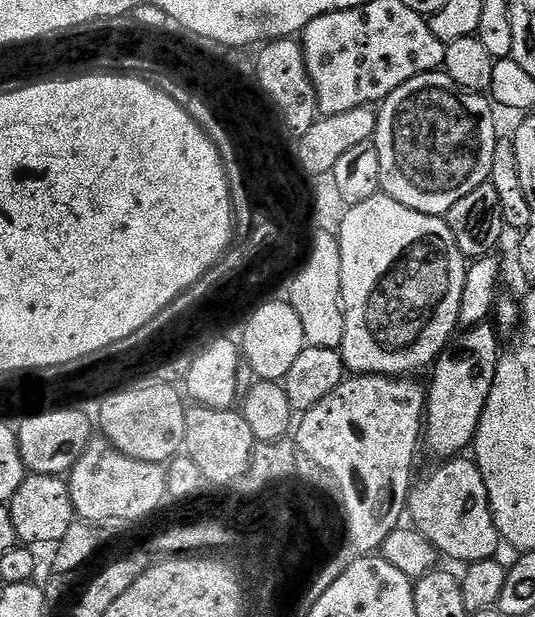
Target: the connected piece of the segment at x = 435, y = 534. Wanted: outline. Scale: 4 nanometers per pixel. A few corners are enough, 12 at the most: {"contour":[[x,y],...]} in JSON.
{"contour":[[447,458],[409,516],[444,557],[490,560],[501,537],[479,465]]}

